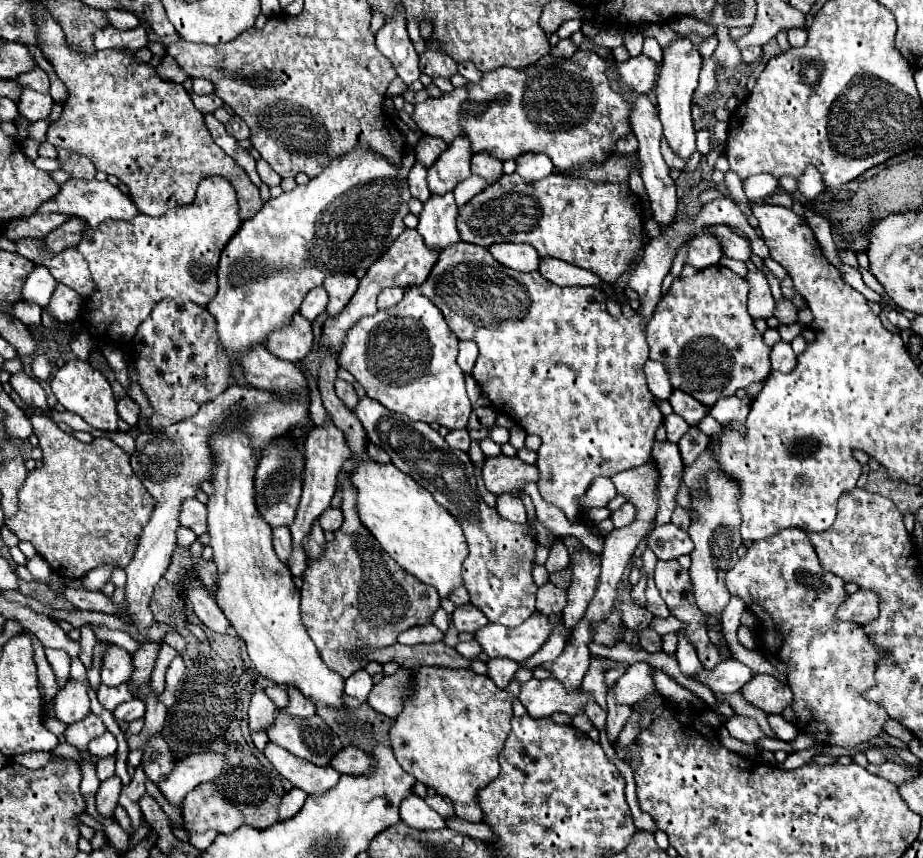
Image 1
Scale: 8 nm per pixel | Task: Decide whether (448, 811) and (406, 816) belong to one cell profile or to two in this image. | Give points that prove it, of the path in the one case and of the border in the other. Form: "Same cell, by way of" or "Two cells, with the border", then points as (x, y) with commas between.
Two cells, with the border (424, 799), (424, 802), (432, 810), (435, 810), (445, 819)

